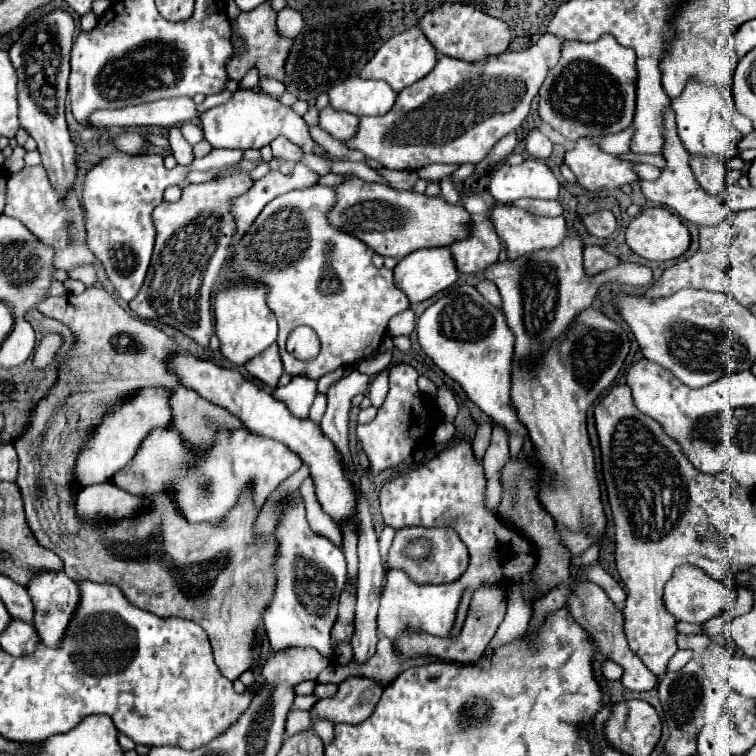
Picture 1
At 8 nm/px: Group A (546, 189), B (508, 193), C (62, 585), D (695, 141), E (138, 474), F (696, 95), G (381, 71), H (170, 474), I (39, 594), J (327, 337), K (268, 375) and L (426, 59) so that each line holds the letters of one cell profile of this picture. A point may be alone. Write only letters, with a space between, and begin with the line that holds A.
A B
C I
D F
E H
G L
J
K

